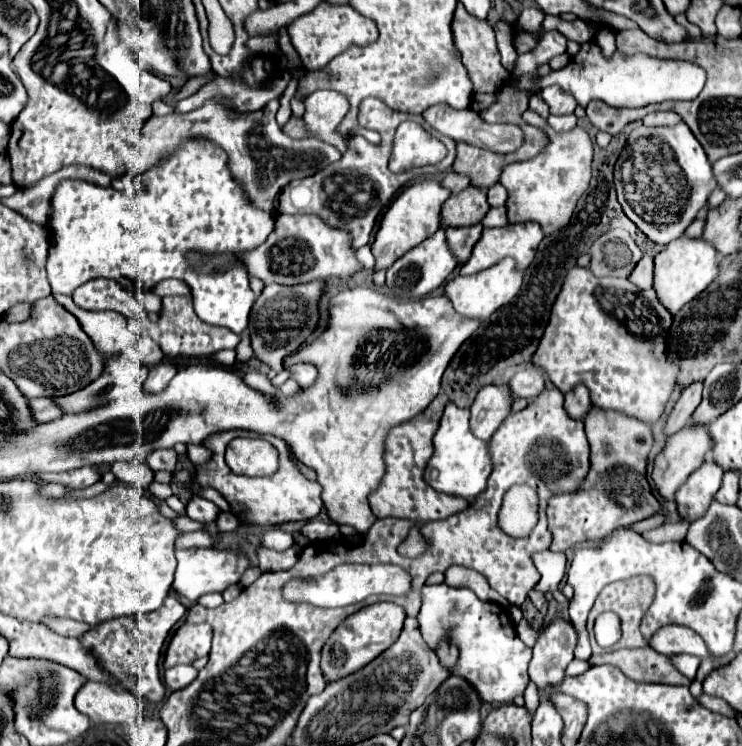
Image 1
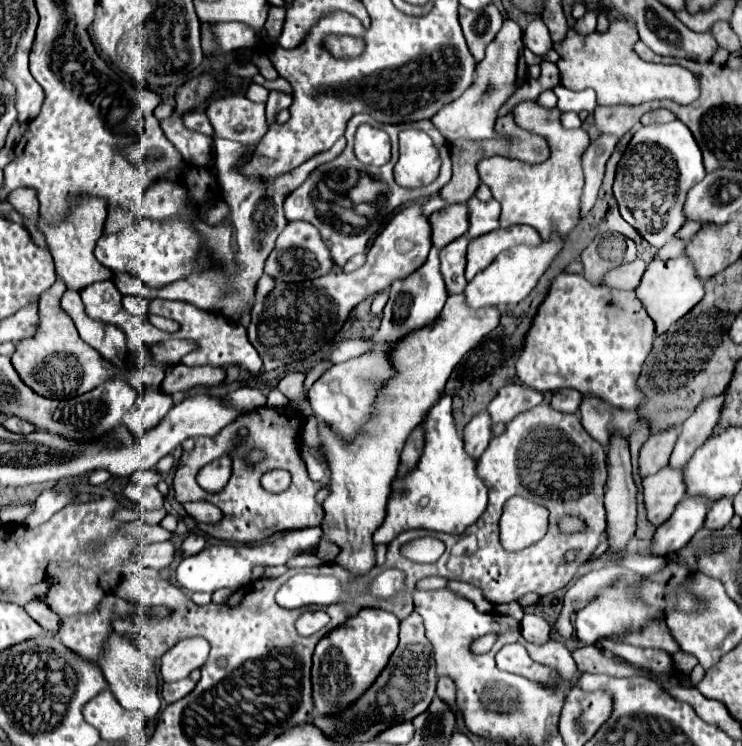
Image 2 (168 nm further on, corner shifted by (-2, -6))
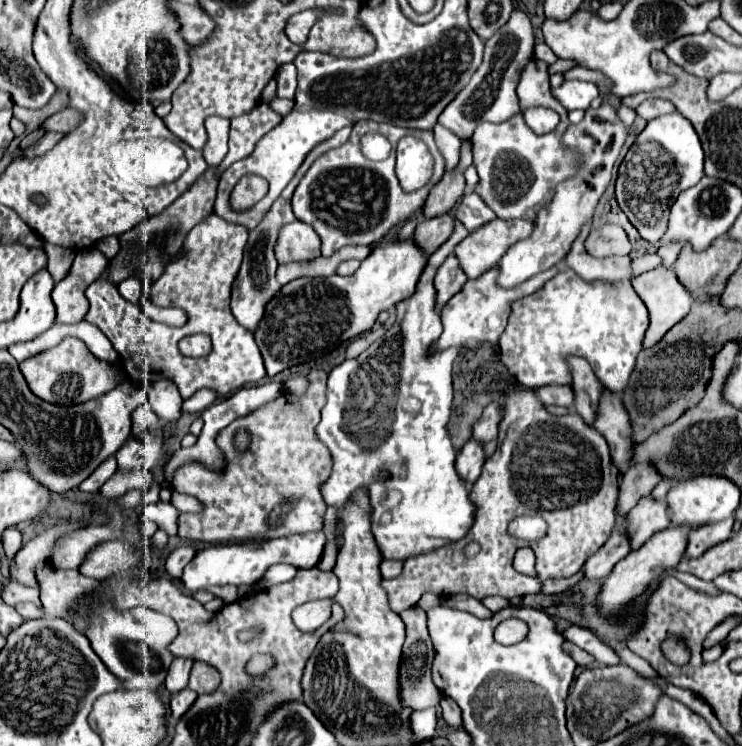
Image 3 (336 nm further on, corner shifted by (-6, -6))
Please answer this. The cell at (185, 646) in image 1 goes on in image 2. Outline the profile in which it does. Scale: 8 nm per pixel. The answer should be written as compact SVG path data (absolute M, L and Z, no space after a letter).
M200 637L184 639L176 643L160 661L160 673L166 683L174 683L180 679L186 679L190 671L200 669L208 657L208 641Z

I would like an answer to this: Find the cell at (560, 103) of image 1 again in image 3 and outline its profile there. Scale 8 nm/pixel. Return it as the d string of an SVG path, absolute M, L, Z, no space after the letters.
M564 81L558 89L552 89L552 95L568 109L588 109L590 103L600 95L598 87L588 81Z

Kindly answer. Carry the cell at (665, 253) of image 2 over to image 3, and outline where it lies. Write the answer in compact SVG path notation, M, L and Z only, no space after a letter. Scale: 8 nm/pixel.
M652 253L652 255L644 255L640 259L634 259L632 261L632 271L634 271L634 275L640 275L640 273L644 273L648 269L658 267L658 265L662 265L662 259L656 253Z

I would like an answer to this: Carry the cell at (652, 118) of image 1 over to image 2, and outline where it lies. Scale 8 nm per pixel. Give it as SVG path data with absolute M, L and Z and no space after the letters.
M654 109L654 111L644 113L640 121L642 121L642 125L650 125L650 123L668 123L672 119L676 119L672 111L668 111L668 109Z

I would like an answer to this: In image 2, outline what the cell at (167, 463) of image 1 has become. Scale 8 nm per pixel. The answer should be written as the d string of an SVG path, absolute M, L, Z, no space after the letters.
M138 471L136 475L130 477L130 481L138 487L150 487L150 485L156 485L158 481L162 481L164 477L158 475L156 471Z

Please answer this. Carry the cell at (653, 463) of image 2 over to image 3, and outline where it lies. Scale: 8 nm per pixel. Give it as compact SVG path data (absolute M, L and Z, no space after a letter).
M652 461L632 465L622 475L616 513L626 515L644 495L650 495L650 491L658 485L660 479L662 479L662 475L656 473L656 469L652 467Z

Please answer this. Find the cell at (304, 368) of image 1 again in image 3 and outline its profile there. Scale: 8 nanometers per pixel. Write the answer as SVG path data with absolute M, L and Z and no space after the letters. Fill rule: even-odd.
M456 221L452 237L430 255L428 265L418 281L416 293L410 299L404 299L394 305L396 321L394 325L376 339L362 355L356 359L348 359L336 365L328 375L328 389L326 389L326 405L322 409L322 421L316 427L318 439L330 449L334 459L332 475L324 481L322 495L328 505L342 509L348 497L362 485L370 491L372 501L372 533L382 551L384 559L400 559L420 555L424 551L432 551L434 547L442 547L446 543L454 543L466 537L472 527L476 505L470 499L470 489L466 481L456 473L456 451L450 439L448 423L452 411L452 363L456 359L456 349L442 351L440 355L430 355L430 345L440 337L442 322L436 310L436 289L434 289L434 275L444 263L444 259L454 251L456 243L460 243L468 235L466 227ZM402 373L402 381L400 381ZM406 403L418 403L416 411L406 411ZM386 469L390 473L388 479L380 479L380 471ZM390 491L398 491L400 503L392 509L384 505L384 499ZM390 515L390 523L382 523L382 517ZM472 515L472 519L470 519Z

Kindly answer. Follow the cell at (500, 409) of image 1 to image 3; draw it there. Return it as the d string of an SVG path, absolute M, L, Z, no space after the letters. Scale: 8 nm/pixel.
M470 439L458 453L456 459L456 471L458 475L462 475L466 479L466 483L474 483L480 477L482 465L486 461L486 453L484 453L484 445L476 443L474 439Z

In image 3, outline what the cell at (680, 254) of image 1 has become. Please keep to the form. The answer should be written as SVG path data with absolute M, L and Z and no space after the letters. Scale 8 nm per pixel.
M656 267L652 271L646 271L646 273L632 279L632 287L638 291L638 297L646 303L646 307L650 311L650 327L644 337L644 347L654 347L666 335L666 331L670 331L676 323L680 323L680 319L684 319L688 315L688 311L692 309L694 297L680 283L680 279L676 279L674 267L668 267L668 269Z

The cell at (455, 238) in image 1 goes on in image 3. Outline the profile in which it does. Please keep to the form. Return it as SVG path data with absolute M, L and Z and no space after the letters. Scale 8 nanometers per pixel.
M448 255L448 259L442 263L442 267L438 269L436 273L436 279L434 279L434 287L436 287L436 307L442 309L442 305L452 299L452 295L456 295L464 283L468 281L468 277L464 275L462 267L460 267L460 261L452 255Z

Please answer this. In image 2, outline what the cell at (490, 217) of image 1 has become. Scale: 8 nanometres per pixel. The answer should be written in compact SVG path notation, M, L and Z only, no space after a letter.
M473 196L467 202L469 217L468 223L468 237L478 237L478 235L484 235L488 231L494 231L500 227L498 223L498 217L500 217L500 205L490 199L490 201L480 201L478 197Z

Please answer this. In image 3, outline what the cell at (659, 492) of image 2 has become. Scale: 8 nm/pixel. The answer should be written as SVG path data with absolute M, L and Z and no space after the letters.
M650 495L640 499L640 503L626 515L626 519L628 519L626 533L630 537L632 551L642 547L644 541L648 541L654 533L664 531L666 527L672 525L666 501L654 499Z

